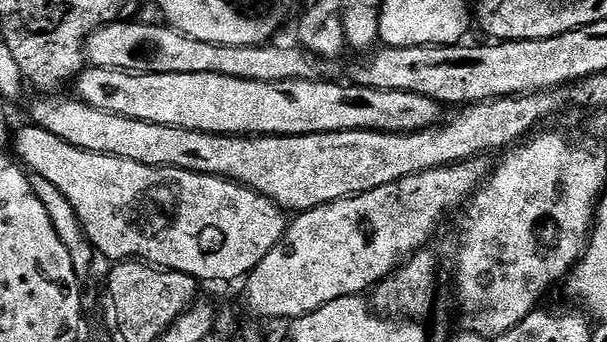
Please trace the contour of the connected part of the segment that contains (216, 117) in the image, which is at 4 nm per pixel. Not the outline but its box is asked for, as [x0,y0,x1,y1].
[76,67,444,137]

